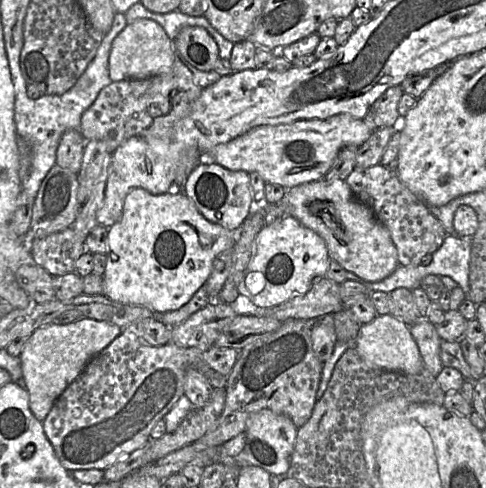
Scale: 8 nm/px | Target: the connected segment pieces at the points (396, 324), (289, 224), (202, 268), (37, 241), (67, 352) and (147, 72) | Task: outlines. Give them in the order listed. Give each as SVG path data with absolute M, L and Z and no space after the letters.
M391 314L377 315L371 322L361 325L354 342L360 358L372 368L418 374L424 369L424 361L409 326Z
M293 216L265 225L256 236L253 256L238 286L238 292L258 308L268 308L309 291L313 282L326 277L331 259L325 241Z
M135 188L125 197L120 220L109 228L103 295L119 303L146 307L154 313L178 310L206 283L220 253L234 248L239 239L240 228L228 230L209 222L184 192L154 195Z
M72 227L30 240L31 260L53 277L74 272L78 259L85 251L85 242L82 242Z
M90 318L67 324L48 324L36 329L25 342L19 355L22 377L29 394L29 408L41 423L45 420L53 404L84 370L90 360L111 344L122 328L105 321Z
M141 18L129 23L114 39L109 55L109 76L111 81L145 79L168 73L177 53L174 42L163 27L154 20Z

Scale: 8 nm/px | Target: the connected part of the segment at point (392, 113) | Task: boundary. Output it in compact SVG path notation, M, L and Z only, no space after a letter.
M401 85L388 88L369 108L363 118L374 131L378 128L393 126L398 117L398 103L403 95Z

